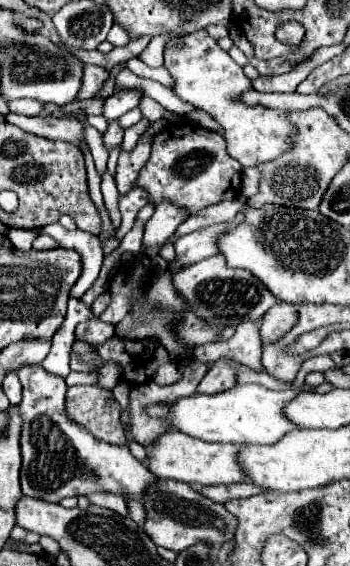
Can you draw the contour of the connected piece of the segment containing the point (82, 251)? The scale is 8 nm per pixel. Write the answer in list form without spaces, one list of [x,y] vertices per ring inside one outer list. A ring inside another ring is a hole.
[[[51,223],[51,225],[43,227],[41,233],[55,239],[61,247],[75,249],[81,255],[83,273],[81,273],[79,281],[75,283],[75,287],[71,287],[71,297],[75,297],[75,299],[83,297],[83,293],[99,277],[99,269],[101,269],[101,263],[103,263],[103,251],[101,251],[99,237],[95,237],[91,233],[85,233],[85,231],[79,231],[79,229],[69,231],[69,229],[61,227],[61,223]]]

